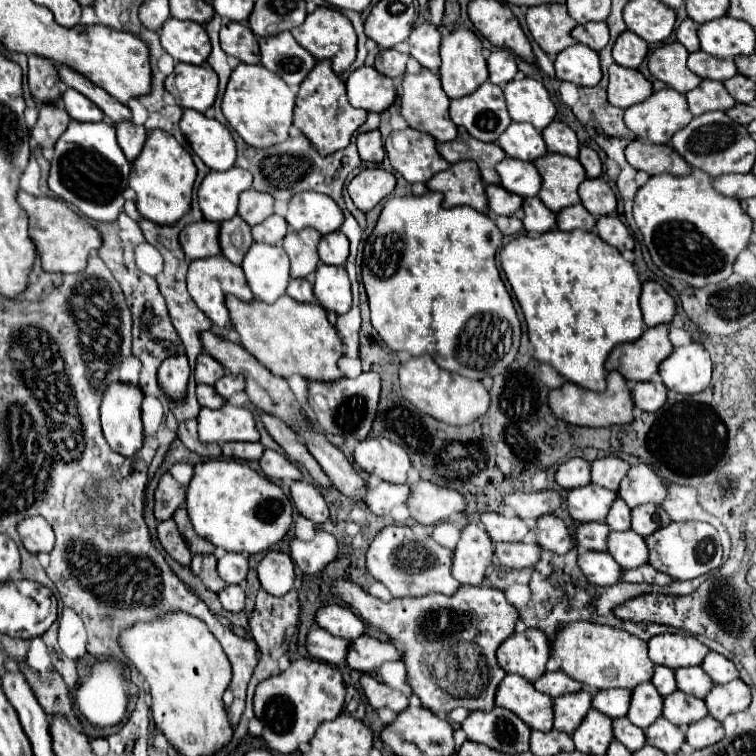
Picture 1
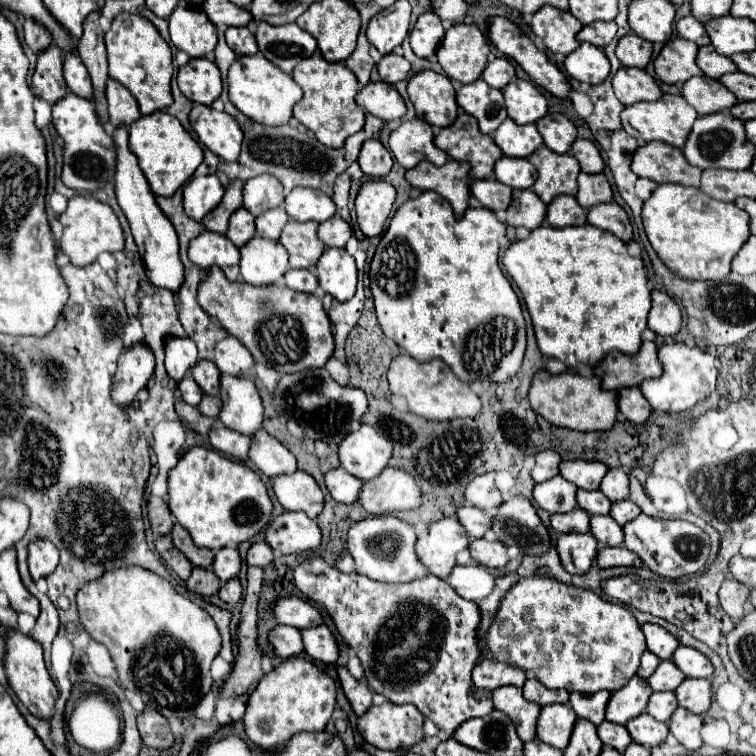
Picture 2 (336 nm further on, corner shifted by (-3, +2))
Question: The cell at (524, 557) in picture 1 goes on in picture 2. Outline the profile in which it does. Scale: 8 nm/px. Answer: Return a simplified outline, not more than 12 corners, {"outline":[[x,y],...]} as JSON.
{"outline":[[471,540],[469,554],[487,568],[509,562],[499,540]]}

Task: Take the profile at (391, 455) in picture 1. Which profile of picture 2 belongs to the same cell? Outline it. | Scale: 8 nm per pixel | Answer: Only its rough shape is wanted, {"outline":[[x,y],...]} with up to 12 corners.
{"outline":[[361,424],[339,444],[339,462],[359,480],[389,464],[393,448]]}

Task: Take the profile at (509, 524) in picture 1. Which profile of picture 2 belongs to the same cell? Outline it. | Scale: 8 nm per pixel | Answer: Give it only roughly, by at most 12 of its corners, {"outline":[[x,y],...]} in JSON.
{"outline":[[475,506],[457,508],[471,538],[491,528],[491,516]]}

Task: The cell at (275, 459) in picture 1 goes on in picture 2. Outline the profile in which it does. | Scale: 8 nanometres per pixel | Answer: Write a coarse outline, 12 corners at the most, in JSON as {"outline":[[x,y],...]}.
{"outline":[[263,428],[249,460],[265,474],[293,474],[295,456]]}

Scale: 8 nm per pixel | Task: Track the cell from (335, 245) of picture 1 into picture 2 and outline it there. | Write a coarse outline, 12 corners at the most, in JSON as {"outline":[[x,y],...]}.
{"outline":[[339,216],[319,224],[327,248],[343,248],[351,226]]}

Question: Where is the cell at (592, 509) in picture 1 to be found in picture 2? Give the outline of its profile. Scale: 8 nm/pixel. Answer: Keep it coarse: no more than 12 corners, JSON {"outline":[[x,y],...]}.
{"outline":[[553,476],[533,488],[543,510],[569,512],[577,488]]}

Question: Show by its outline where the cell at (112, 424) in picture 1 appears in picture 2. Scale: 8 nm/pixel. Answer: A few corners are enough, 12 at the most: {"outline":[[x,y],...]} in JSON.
{"outline":[[145,344],[119,356],[113,400],[133,404],[147,386],[155,356]]}

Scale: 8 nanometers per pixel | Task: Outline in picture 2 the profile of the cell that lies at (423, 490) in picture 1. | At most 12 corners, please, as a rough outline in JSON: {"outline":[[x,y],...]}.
{"outline":[[385,468],[363,482],[359,504],[389,514],[421,504],[409,472]]}

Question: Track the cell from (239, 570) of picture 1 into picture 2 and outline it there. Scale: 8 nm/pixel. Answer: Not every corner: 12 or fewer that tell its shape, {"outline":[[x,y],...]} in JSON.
{"outline":[[227,546],[215,554],[213,572],[225,584],[241,568],[241,556]]}

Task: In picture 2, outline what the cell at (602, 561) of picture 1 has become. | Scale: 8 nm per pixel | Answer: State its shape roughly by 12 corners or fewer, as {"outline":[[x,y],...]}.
{"outline":[[589,532],[557,538],[561,564],[567,572],[585,574],[599,544]]}

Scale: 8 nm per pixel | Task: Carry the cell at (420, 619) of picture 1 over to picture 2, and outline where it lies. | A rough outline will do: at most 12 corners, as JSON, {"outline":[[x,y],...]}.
{"outline":[[323,558],[295,586],[369,688],[453,734],[471,682],[479,608],[427,574],[383,584]]}

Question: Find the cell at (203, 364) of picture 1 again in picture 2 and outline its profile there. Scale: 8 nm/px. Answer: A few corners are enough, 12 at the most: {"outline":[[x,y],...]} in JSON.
{"outline":[[199,360],[191,376],[205,394],[219,394],[219,374],[211,360]]}

